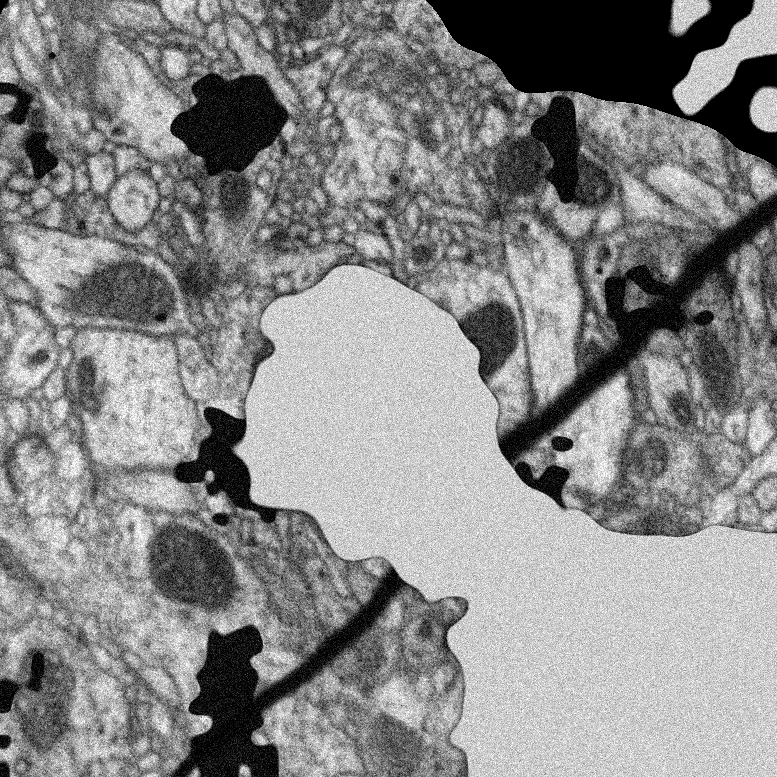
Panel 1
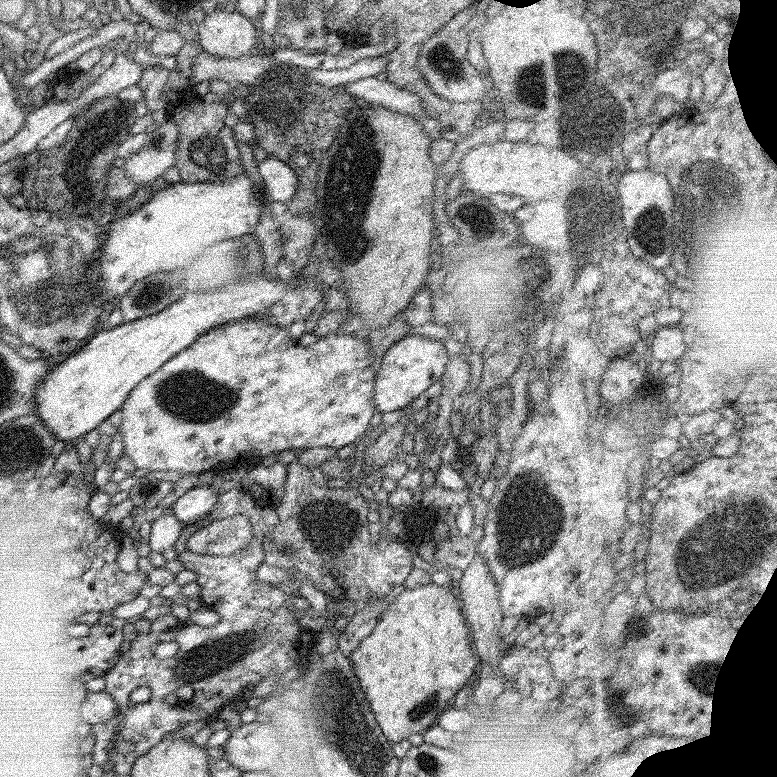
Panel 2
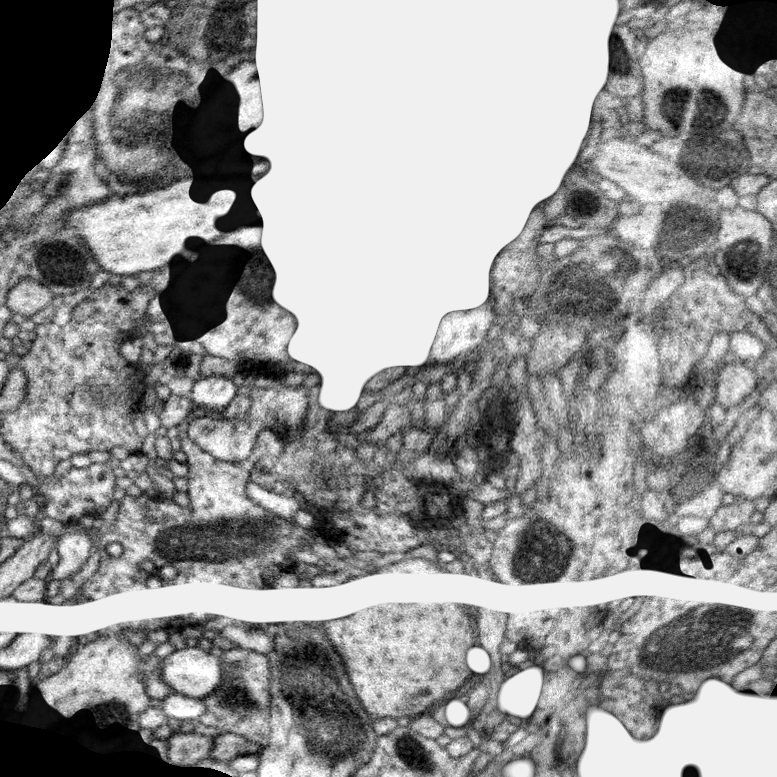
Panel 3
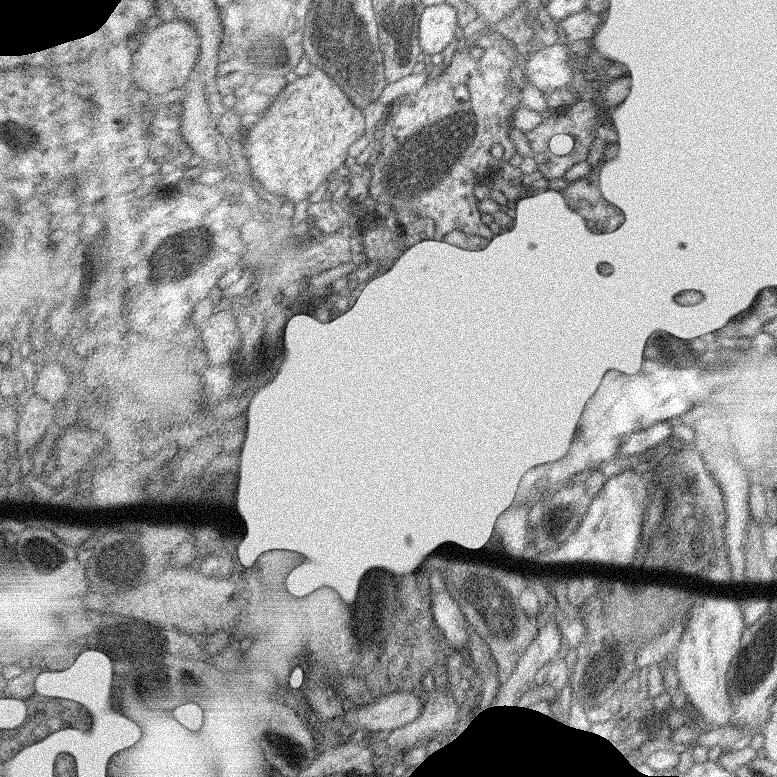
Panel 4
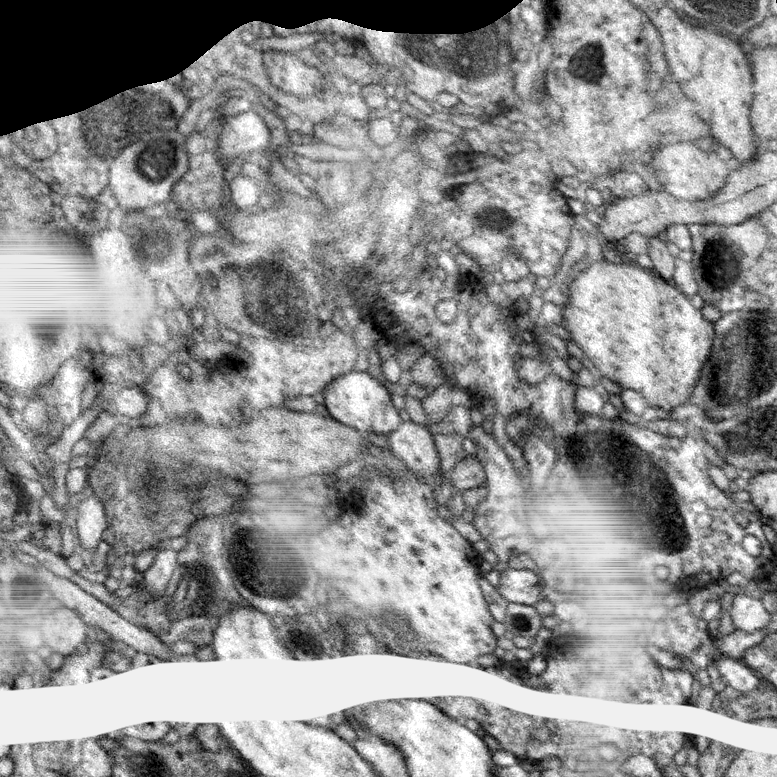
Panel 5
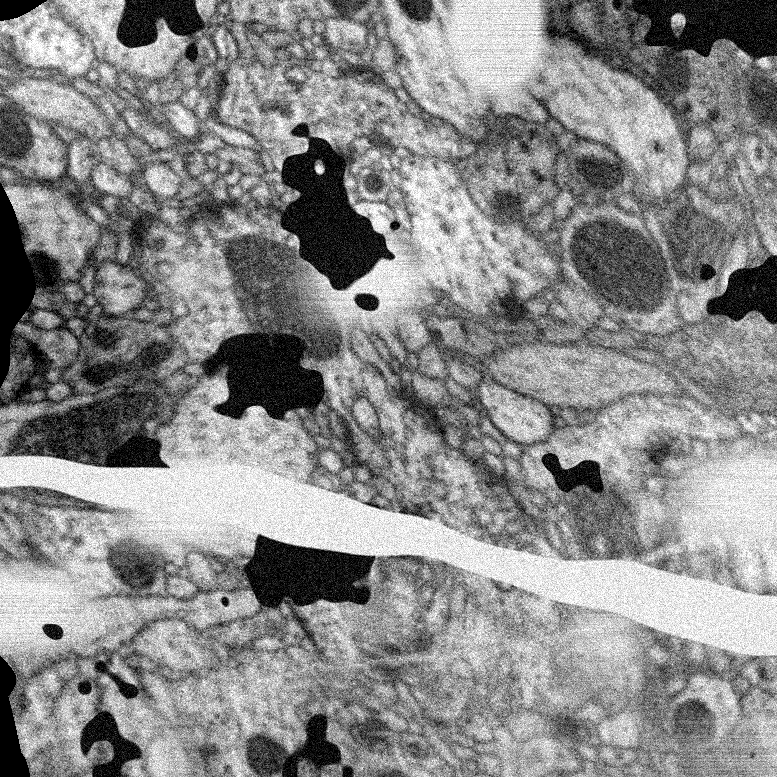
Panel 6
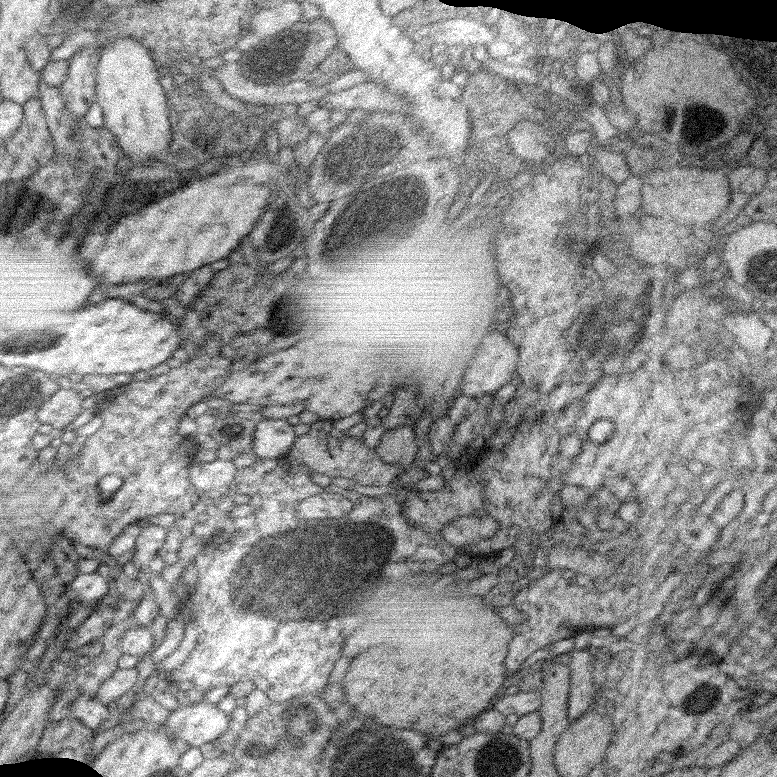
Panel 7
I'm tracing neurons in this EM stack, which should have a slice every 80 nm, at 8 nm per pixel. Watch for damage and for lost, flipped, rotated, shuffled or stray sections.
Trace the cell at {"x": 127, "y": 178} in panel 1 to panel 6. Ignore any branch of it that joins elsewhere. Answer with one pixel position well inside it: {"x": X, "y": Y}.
{"x": 120, "y": 293}

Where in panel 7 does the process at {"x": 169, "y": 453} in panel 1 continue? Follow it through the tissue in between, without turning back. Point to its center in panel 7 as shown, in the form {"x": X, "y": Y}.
{"x": 446, "y": 663}

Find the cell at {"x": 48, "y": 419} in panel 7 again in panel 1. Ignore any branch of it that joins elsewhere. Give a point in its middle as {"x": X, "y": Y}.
{"x": 496, "y": 123}

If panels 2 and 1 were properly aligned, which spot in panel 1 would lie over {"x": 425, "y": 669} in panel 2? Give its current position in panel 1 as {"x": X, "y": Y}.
{"x": 118, "y": 403}

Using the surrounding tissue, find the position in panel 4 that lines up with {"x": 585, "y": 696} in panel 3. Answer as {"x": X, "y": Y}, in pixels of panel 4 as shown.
{"x": 72, "y": 165}

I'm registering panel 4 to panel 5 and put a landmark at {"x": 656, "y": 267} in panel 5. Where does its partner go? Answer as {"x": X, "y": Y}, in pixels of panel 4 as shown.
{"x": 257, "y": 108}

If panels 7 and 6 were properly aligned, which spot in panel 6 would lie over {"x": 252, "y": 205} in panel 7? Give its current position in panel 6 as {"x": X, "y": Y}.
{"x": 628, "y": 136}

